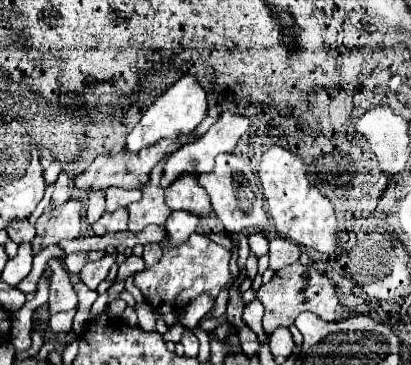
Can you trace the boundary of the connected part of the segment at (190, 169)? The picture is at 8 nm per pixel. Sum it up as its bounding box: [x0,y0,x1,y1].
[161,113,249,189]

